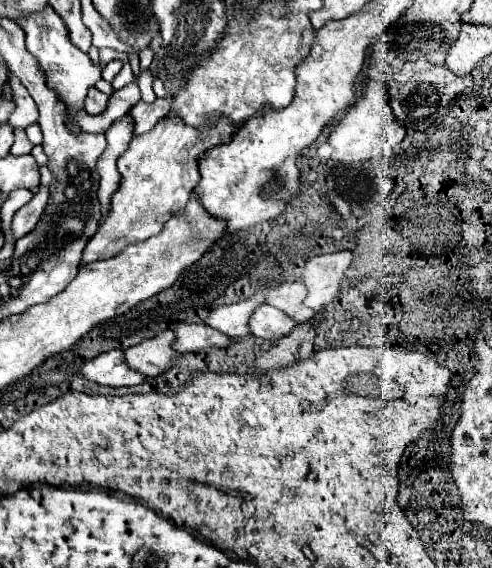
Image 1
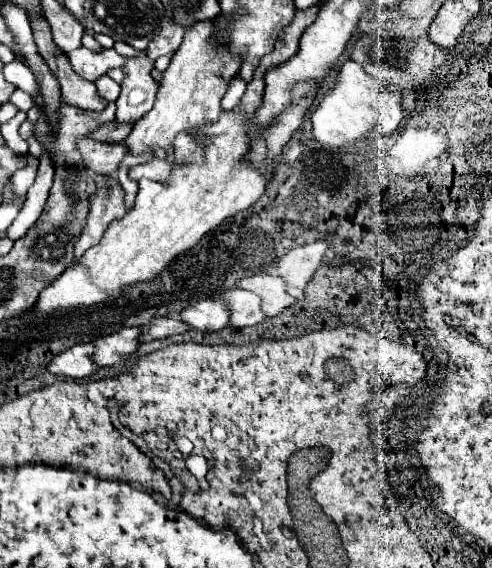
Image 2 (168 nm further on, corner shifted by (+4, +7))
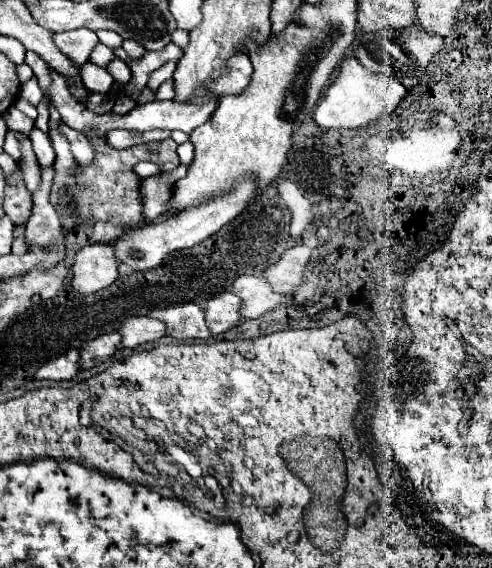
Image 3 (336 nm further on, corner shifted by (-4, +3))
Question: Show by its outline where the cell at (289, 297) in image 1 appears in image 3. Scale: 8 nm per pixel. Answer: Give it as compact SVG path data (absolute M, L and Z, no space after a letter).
M242 275L234 281L232 293L236 293L242 299L242 315L248 319L258 319L264 313L276 309L284 303L284 295L278 295L264 277L254 275Z

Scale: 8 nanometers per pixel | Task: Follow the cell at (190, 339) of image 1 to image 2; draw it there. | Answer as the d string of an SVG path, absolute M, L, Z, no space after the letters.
M156 317L150 321L148 327L142 329L140 333L140 341L152 341L152 339L164 339L170 335L178 335L188 331L188 325L182 325L180 319L172 319L172 317Z

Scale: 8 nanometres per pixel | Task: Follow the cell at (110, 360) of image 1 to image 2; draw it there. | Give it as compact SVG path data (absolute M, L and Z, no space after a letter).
M92 343L74 345L74 347L66 349L64 353L56 355L48 363L46 369L52 375L64 375L64 377L72 377L72 379L88 377L98 369L94 365L94 361L92 361L92 353L94 353L94 345Z

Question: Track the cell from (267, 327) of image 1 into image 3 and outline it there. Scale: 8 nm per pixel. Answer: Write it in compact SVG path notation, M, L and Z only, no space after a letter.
M226 291L226 293L210 299L208 307L206 307L206 319L208 319L208 327L214 335L226 333L228 329L236 327L244 319L240 313L240 297Z

